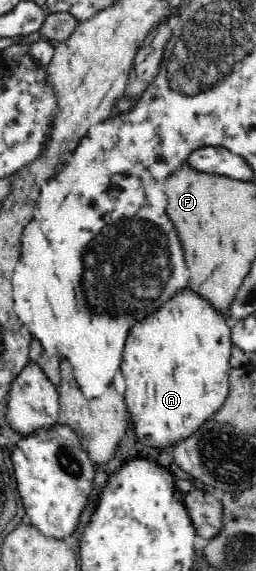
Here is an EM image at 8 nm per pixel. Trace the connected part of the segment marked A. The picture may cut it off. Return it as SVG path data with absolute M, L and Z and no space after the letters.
M189 286L177 290L155 312L131 325L120 367L126 382L125 404L143 444L167 449L173 441L196 431L204 420L214 418L214 412L223 404L228 393L228 374L232 368L228 360L233 352L230 325L227 315Z

